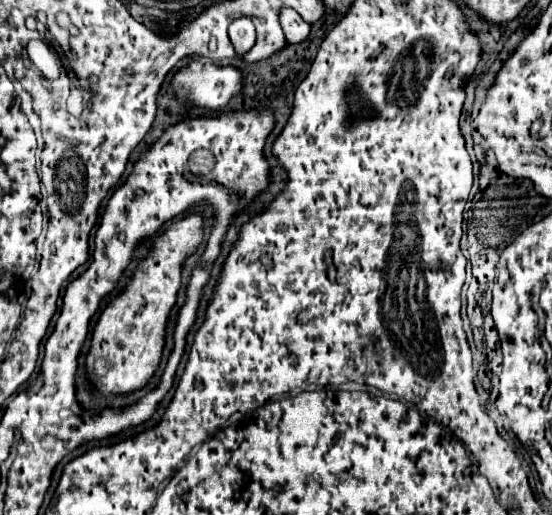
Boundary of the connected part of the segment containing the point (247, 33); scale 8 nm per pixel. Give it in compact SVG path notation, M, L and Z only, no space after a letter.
M247 18L235 20L229 26L229 40L239 56L246 54L255 44L256 31L255 27Z

